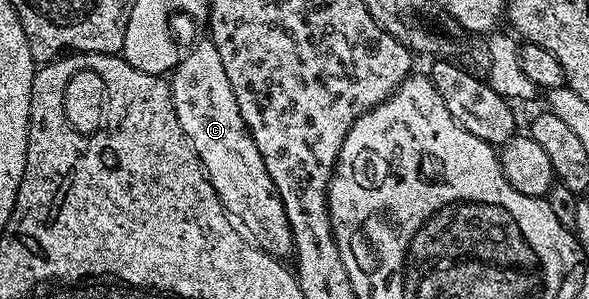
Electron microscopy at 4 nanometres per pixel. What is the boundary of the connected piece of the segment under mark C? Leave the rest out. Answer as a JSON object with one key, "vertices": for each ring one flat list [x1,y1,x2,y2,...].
{"vertices":[[204,37,189,55,187,52,181,58,171,72,170,86,178,125,199,157,210,185,214,185,224,212,267,255,291,256,294,251,292,230,286,221,282,197,278,197,278,189,274,189,274,181,270,181,270,173,266,173,266,161,262,161,262,153,258,145,252,143,248,127,242,121,234,89,230,89,230,77,226,77,222,57,218,57,211,38]]}

